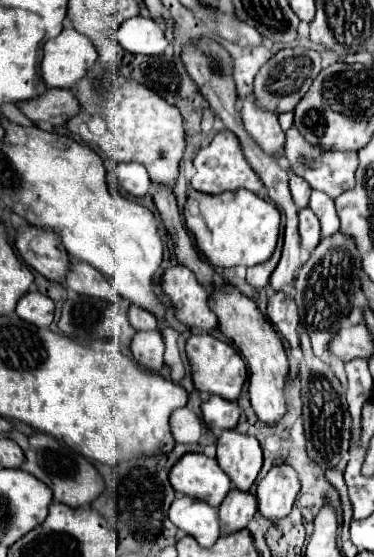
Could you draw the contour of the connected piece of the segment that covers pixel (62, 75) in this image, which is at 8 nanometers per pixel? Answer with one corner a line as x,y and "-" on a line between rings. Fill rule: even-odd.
64,28
56,38
44,44
44,58
40,64
42,80
48,88
70,88
84,78
96,58
98,52
88,36
74,28

